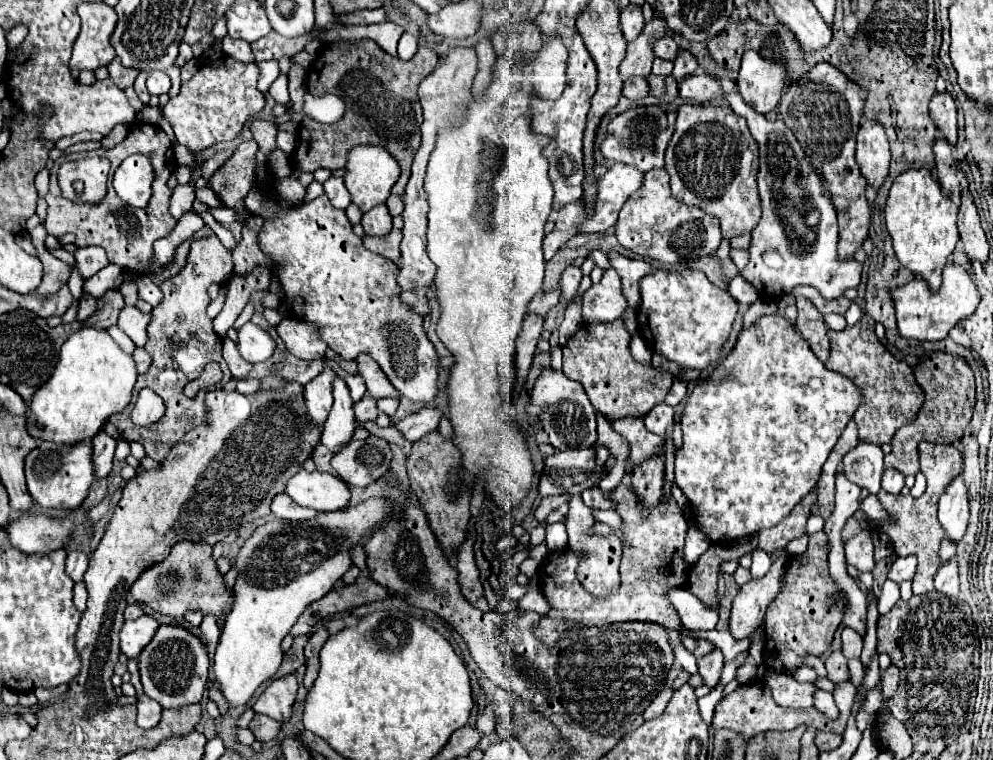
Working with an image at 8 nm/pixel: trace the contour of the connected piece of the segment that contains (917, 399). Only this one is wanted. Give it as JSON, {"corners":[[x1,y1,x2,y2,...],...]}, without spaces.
{"corners":[[862,317,854,327,846,327,840,333,830,331,828,337,830,357,824,363,826,369,852,379,852,383,862,391,862,403,854,413,860,441,874,445,890,443,892,435,902,425,912,423,920,407,924,405,924,391,918,387,914,379,913,368,906,361,896,359,892,353,886,351,886,347,878,341,874,333,872,319]]}

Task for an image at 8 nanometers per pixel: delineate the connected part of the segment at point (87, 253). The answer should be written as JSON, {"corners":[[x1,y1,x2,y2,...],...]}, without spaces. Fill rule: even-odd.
{"corners":[[84,247,84,249,76,249,74,251,74,267,82,279,88,279,92,275,96,275,102,267,108,265,108,259,102,251,102,247]]}

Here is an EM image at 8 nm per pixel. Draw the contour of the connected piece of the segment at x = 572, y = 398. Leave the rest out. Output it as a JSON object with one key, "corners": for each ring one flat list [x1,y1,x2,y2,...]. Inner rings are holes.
{"corners":[[552,367,544,369,544,373,534,385,530,401,532,405,548,405,548,411,542,413,540,423,542,429,550,435,550,445,554,449,582,449,592,447,596,443,596,409,584,393,584,387,576,381,570,381,562,371,554,371],[554,407,560,407,562,411,554,411]]}

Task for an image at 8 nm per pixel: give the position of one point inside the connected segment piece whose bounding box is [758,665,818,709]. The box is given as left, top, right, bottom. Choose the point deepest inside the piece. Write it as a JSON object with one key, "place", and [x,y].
{"place":[786,692]}

